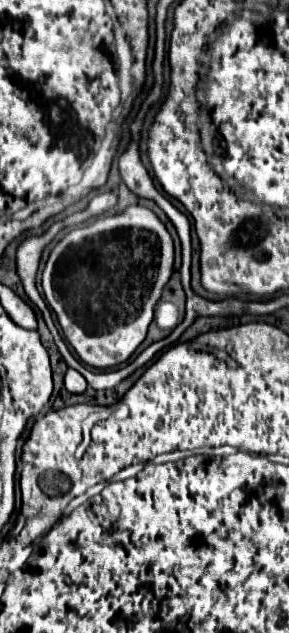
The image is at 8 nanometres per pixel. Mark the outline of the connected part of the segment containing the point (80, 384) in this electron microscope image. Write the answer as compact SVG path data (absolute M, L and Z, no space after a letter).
M67 370L67 374L65 374L65 388L69 390L69 392L73 392L73 394L81 394L81 392L85 392L85 388L87 388L87 380L77 372L77 370Z

